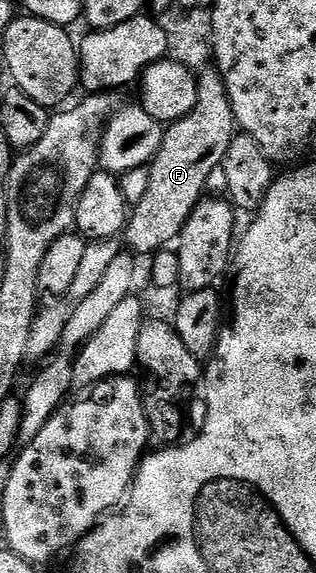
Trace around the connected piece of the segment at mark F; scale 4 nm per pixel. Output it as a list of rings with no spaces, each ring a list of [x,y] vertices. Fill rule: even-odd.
[[[214,68],[201,71],[196,88],[194,108],[165,129],[162,144],[148,166],[150,188],[146,188],[146,196],[131,207],[128,225],[122,231],[122,242],[133,255],[155,255],[179,239],[186,220],[190,220],[194,208],[205,197],[204,189],[212,173],[223,167],[226,148],[230,148],[238,133],[230,96],[219,72]]]

